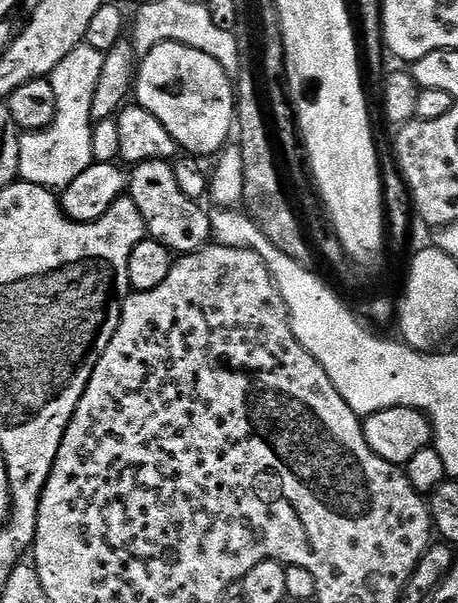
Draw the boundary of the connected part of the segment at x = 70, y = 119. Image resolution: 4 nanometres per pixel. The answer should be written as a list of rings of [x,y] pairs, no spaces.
[[[87,43],[74,47],[50,78],[54,87],[56,114],[45,129],[21,132],[19,180],[29,181],[53,191],[63,191],[86,167],[93,165],[92,133],[94,122],[91,113],[84,113],[84,101],[90,97],[90,89],[84,87],[84,55],[90,57],[96,50]]]

